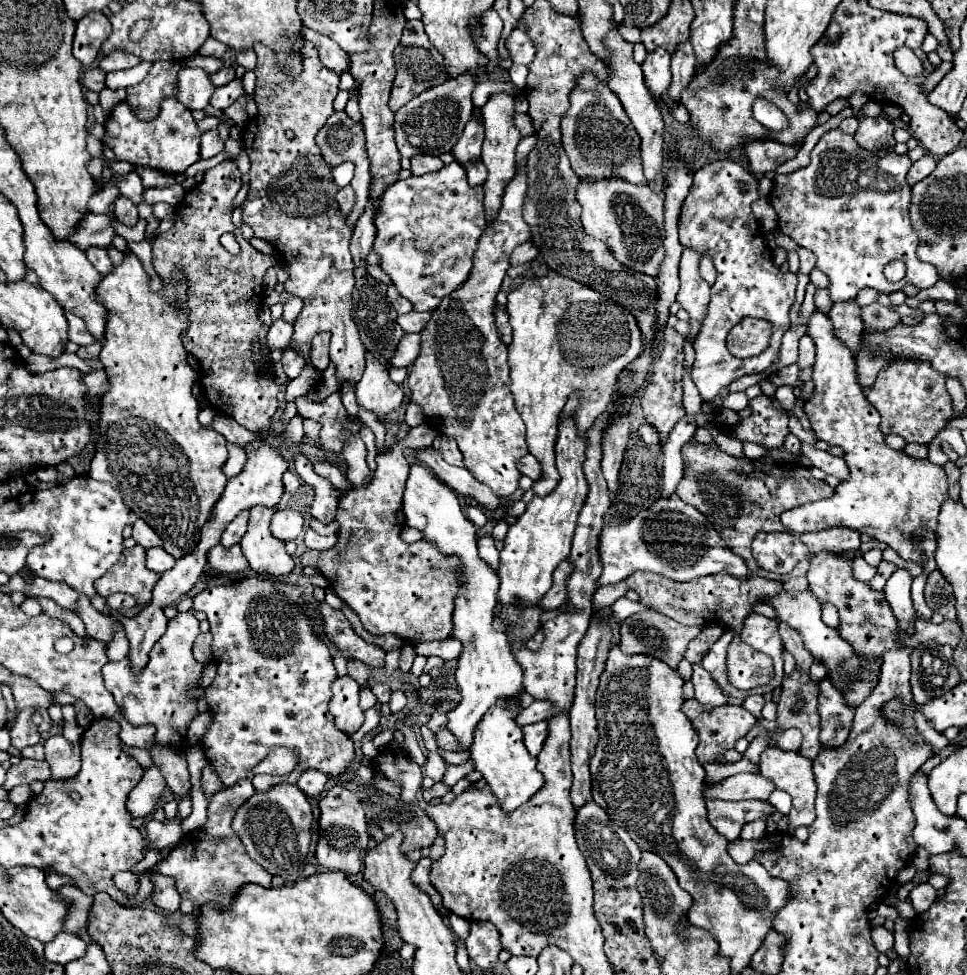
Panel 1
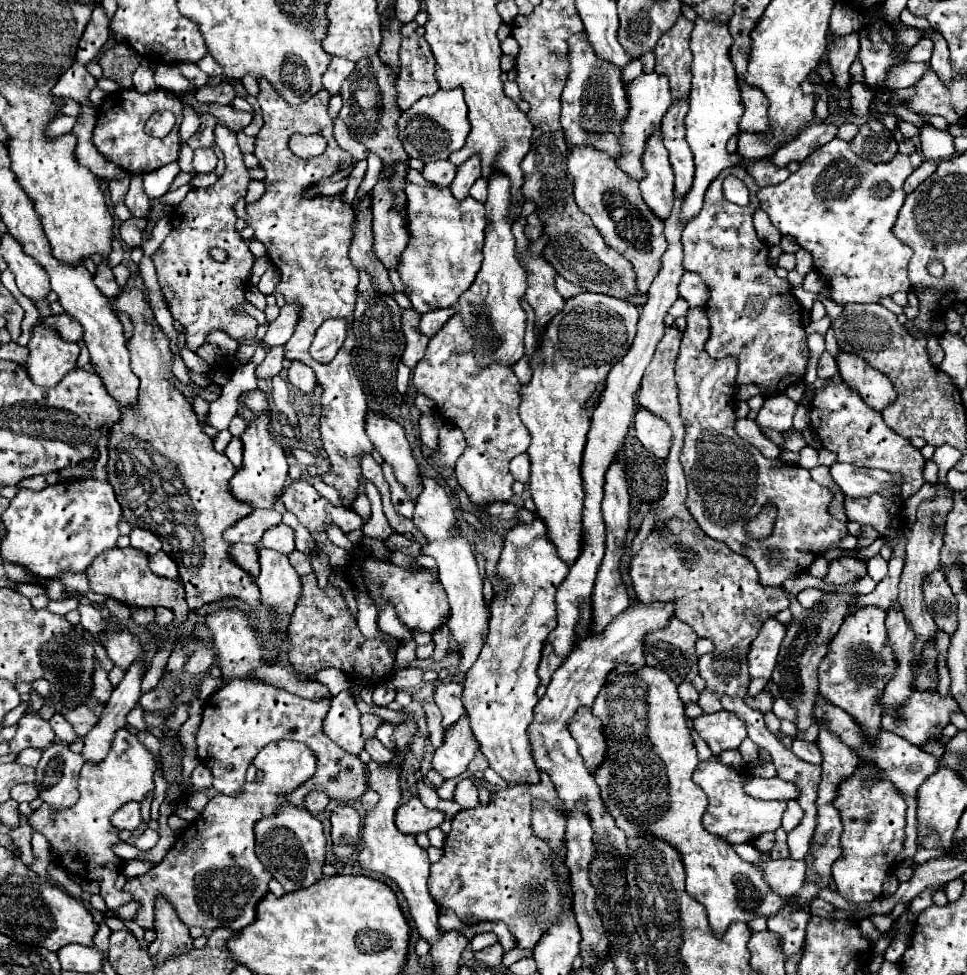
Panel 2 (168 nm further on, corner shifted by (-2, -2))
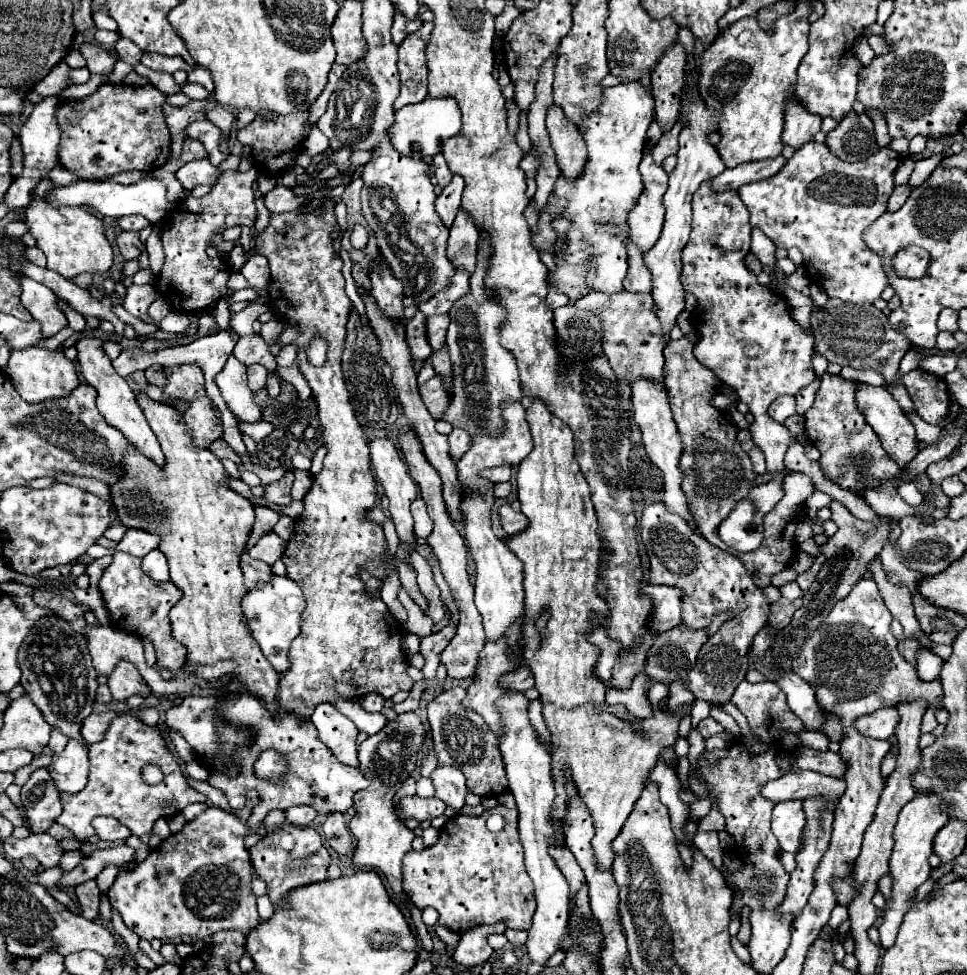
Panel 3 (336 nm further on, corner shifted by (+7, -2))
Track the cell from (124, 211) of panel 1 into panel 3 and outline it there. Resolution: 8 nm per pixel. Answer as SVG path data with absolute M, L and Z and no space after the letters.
M123 231L117 237L117 245L125 259L139 259L139 255L143 253L143 243L139 241L139 233L135 231Z

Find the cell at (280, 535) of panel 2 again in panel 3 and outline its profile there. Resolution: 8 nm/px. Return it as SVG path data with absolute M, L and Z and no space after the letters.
M267 533L263 535L255 547L251 547L247 553L253 557L253 559L259 559L259 561L265 561L267 565L273 565L277 559L281 559L283 551L287 547L287 541L283 541L281 537L277 537L275 533Z

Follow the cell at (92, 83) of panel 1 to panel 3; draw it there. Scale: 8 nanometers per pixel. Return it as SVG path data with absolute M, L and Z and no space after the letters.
M59 63L55 65L55 69L47 75L47 79L41 79L29 93L27 93L27 99L31 103L39 103L43 101L47 95L57 95L61 93L65 87L69 87L69 81L67 81L67 75L69 75L69 67L67 63Z

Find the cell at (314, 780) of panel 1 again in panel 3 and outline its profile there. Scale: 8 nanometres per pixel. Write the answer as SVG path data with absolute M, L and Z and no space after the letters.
M297 805L297 807L287 809L285 817L287 817L287 823L291 823L291 825L307 827L317 817L317 811L313 807L307 807L307 805Z

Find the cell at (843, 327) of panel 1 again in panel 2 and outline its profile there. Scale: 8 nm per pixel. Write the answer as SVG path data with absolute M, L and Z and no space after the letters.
M838 349L838 373L852 389L856 389L862 399L876 411L882 411L896 399L896 391L892 389L892 383L886 375L876 371L866 363L866 359L860 359L854 353Z

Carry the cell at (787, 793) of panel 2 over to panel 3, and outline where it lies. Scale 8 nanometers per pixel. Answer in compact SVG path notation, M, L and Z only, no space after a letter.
M799 771L799 773L787 773L781 779L769 781L763 787L763 797L771 799L773 803L787 801L787 799L807 799L815 795L839 799L843 795L845 783L843 779L819 775L815 771Z

